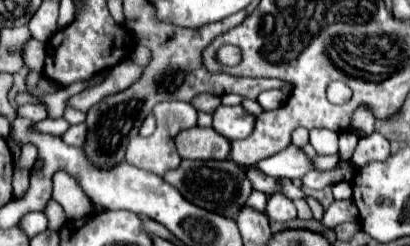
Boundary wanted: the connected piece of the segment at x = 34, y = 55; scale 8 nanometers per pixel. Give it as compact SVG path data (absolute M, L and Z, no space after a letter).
M29 38L21 48L21 58L23 58L23 64L27 68L33 68L33 70L41 72L43 60L45 60L45 44L35 40L35 38Z

